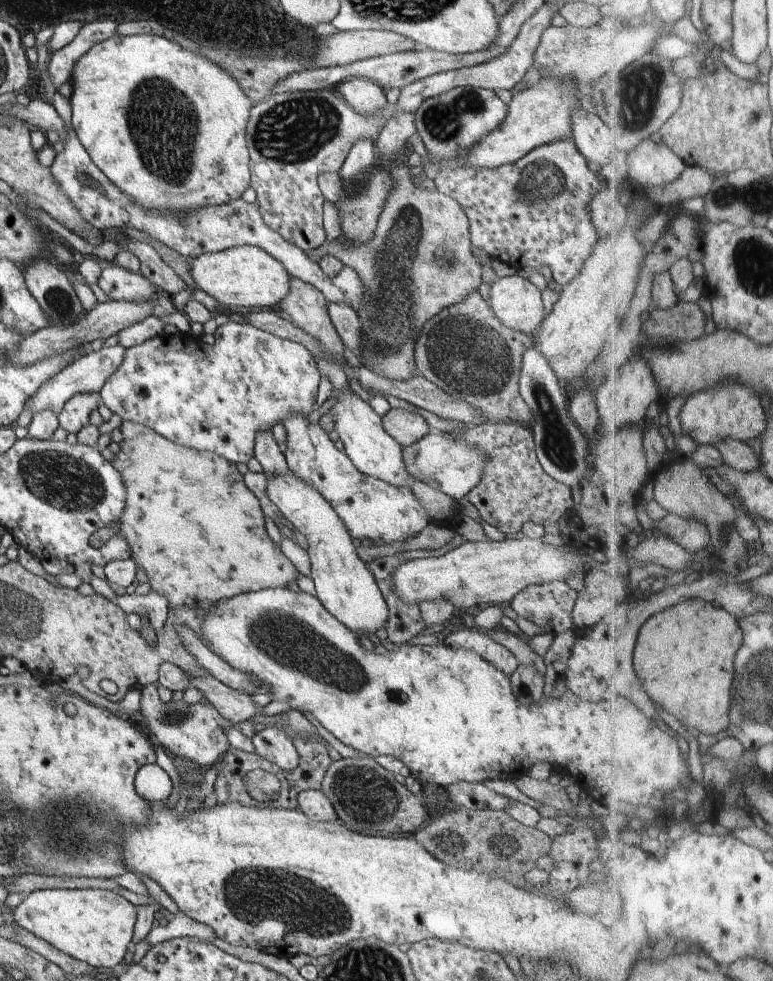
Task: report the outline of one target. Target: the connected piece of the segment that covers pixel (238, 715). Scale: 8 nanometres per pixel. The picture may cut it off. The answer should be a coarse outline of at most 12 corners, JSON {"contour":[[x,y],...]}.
{"contour":[[210,674],[190,682],[225,720],[237,727],[261,706]]}

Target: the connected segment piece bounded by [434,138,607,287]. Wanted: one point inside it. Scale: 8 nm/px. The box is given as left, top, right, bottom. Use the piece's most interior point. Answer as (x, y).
(534, 212)

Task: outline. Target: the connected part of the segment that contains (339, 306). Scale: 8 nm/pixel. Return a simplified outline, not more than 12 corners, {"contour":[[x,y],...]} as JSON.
{"contour":[[345,303],[327,306],[332,325],[359,358],[361,323]]}

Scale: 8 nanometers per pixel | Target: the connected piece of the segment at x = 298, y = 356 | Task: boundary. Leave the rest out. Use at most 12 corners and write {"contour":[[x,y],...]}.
{"contour":[[249,323],[129,347],[100,402],[236,465],[317,407],[302,345]]}

